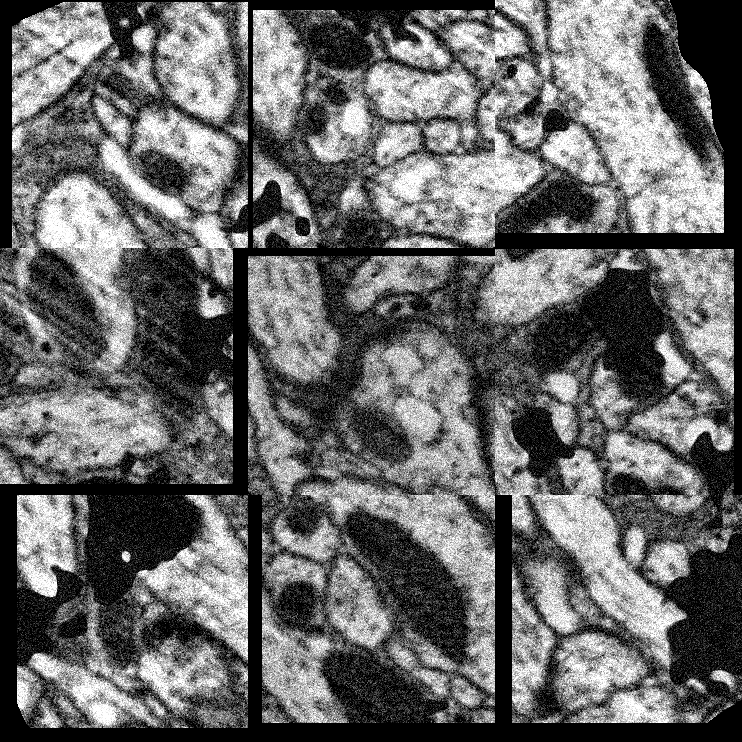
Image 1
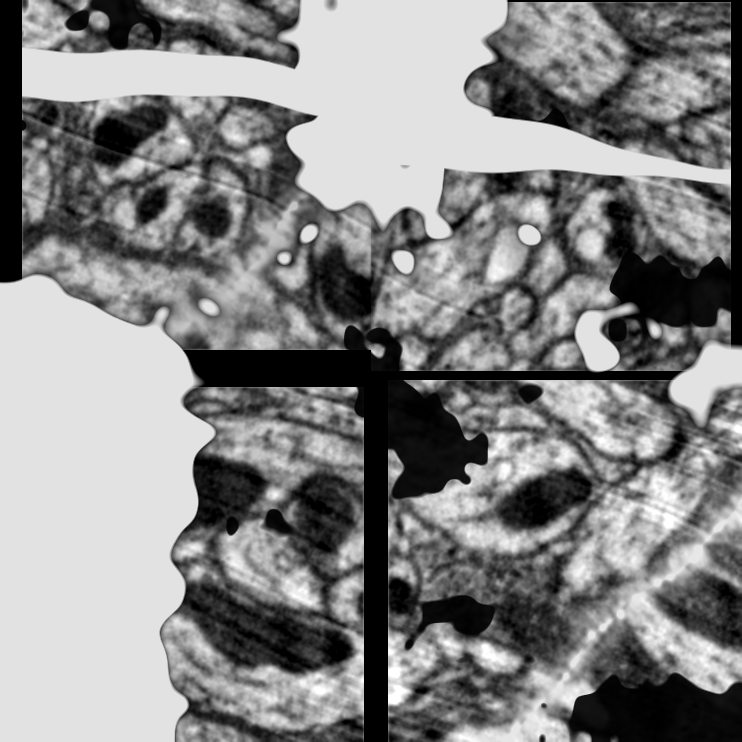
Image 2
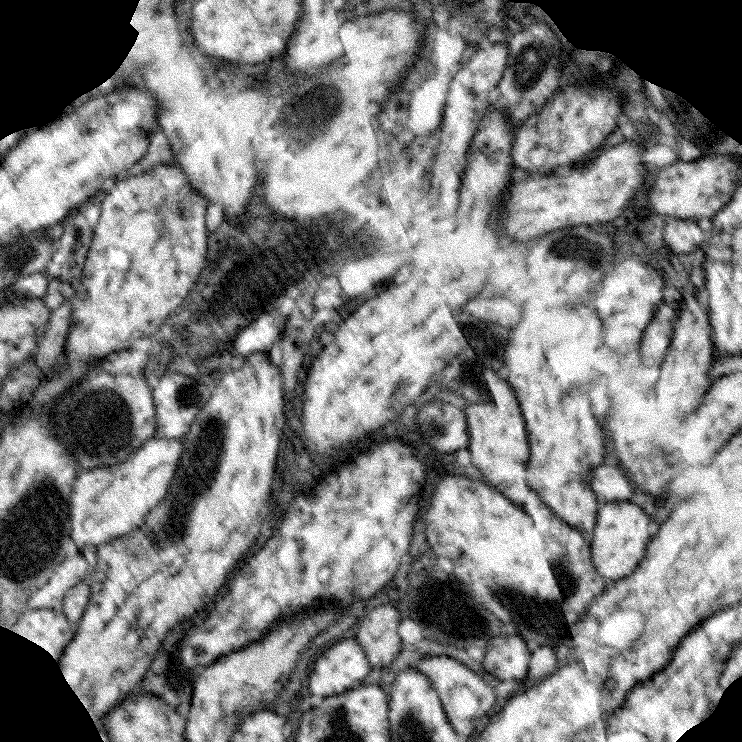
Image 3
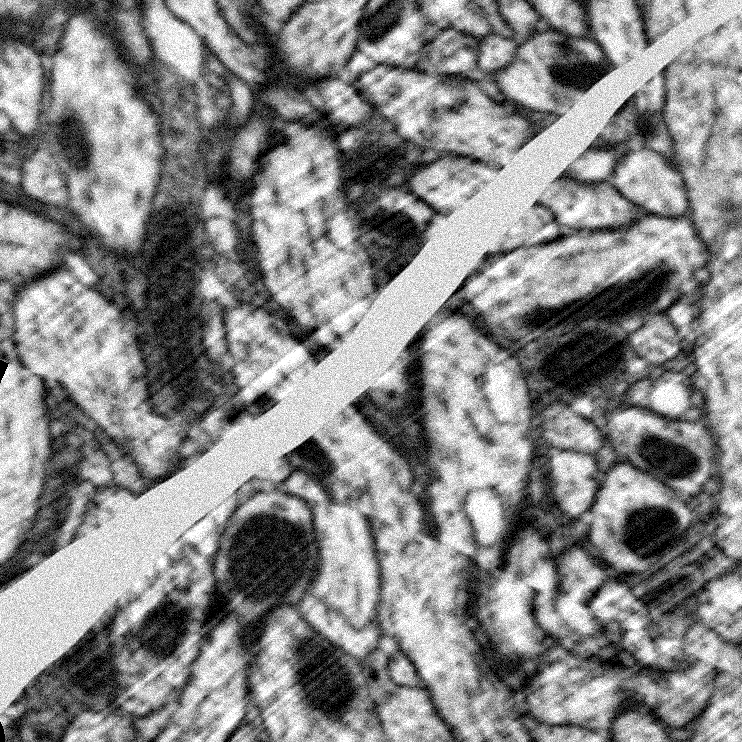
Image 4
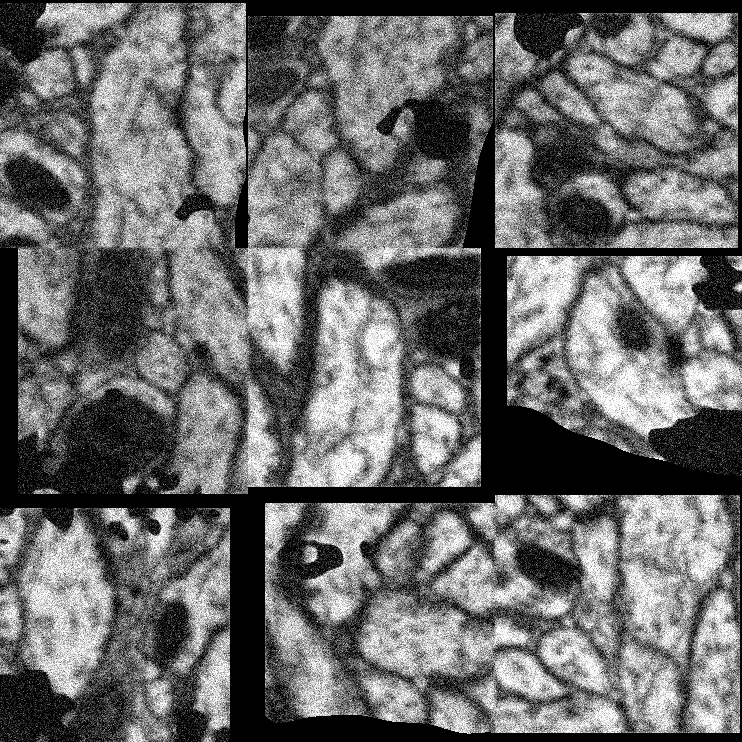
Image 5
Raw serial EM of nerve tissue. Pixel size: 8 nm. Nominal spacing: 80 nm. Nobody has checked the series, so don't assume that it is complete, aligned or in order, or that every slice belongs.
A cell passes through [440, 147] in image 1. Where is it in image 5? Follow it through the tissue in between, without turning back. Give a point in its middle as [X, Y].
[722, 59]

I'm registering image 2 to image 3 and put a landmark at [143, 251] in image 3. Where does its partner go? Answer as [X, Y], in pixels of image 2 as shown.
[518, 486]

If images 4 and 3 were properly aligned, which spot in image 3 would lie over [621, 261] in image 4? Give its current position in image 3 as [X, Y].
[546, 586]

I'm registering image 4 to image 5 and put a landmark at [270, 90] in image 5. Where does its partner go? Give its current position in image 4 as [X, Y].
[676, 594]

